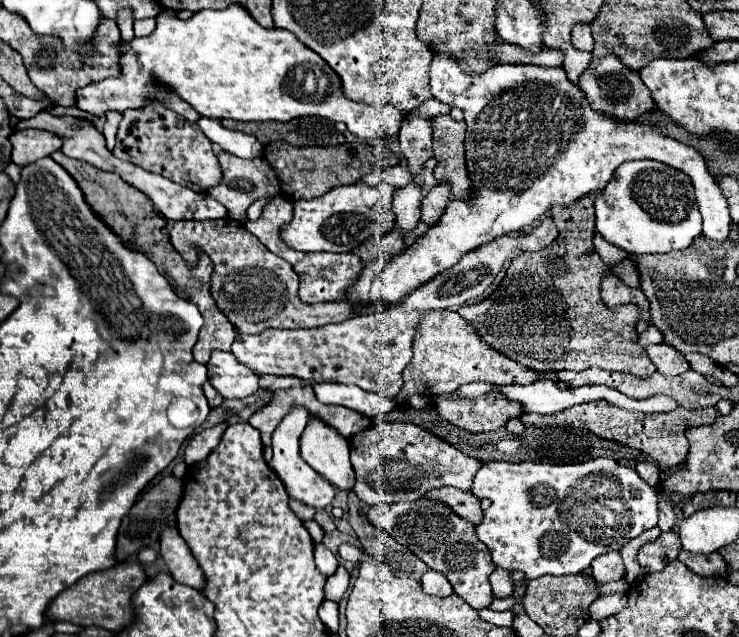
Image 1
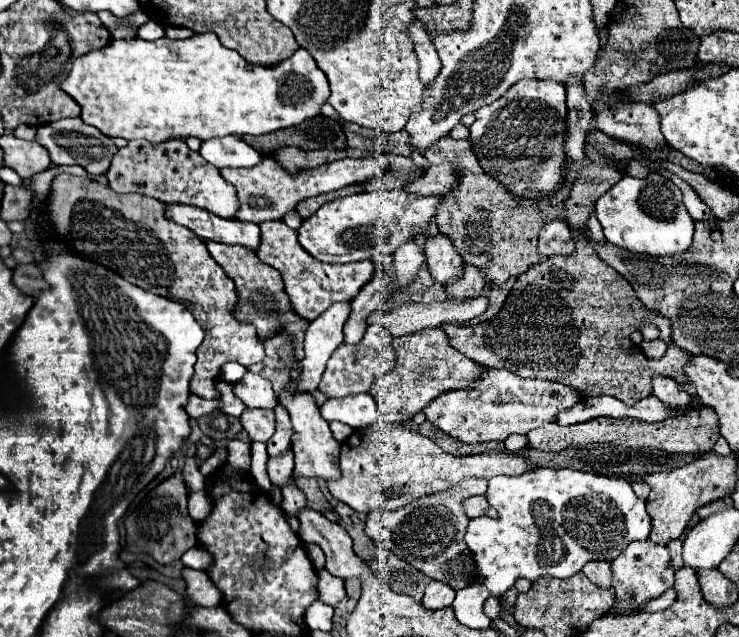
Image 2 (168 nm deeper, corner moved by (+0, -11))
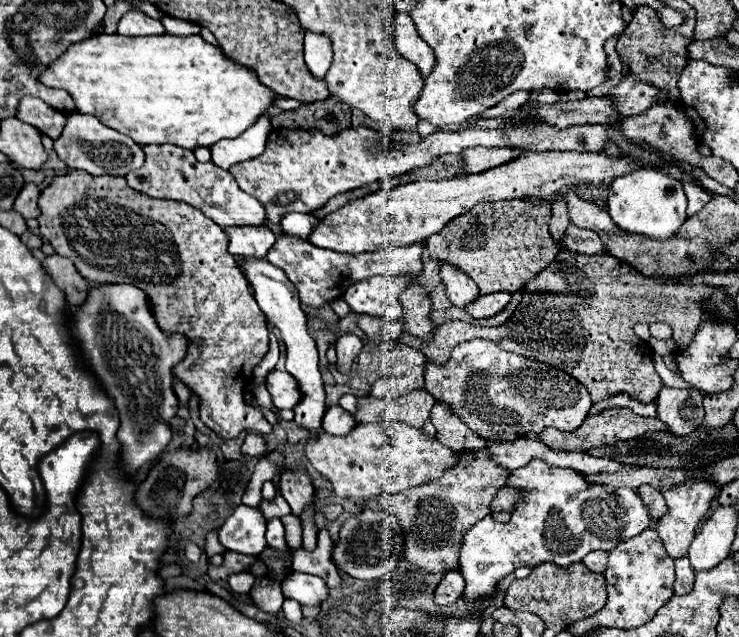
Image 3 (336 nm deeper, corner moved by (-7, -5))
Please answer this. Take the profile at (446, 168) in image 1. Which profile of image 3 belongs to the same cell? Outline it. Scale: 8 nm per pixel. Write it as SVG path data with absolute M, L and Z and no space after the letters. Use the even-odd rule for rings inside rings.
M506 199L496 203L474 205L468 213L452 219L440 233L428 237L428 255L436 265L456 265L466 273L482 293L524 289L526 281L534 279L558 255L558 247L548 231L550 207L542 203L526 203Z

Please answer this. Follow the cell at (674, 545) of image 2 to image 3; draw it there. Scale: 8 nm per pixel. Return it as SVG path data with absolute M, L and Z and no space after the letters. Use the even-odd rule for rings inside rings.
M680 557L676 561L676 581L674 581L674 593L684 595L690 593L694 587L694 569L690 567L688 557Z

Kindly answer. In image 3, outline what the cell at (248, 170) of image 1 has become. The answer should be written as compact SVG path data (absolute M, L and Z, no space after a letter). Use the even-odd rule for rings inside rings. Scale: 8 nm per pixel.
M364 125L348 127L336 137L328 137L316 129L274 129L268 137L266 151L256 159L232 165L230 173L234 175L242 191L254 195L266 207L268 219L272 223L278 223L284 213L314 213L338 193L346 193L374 181L398 177L408 171L428 167L434 159L442 155L458 155L470 147L516 147L526 151L602 151L608 139L614 139L624 153L642 157L646 165L656 163L656 169L666 175L672 175L680 181L696 181L688 171L670 165L662 157L644 151L638 145L628 143L624 135L612 125L576 125L568 129L556 129L550 125L508 125L494 131L480 127L464 131L438 129L428 137L420 137L418 131L408 129L392 129L390 133L382 133ZM382 135L386 135L386 145L382 143Z

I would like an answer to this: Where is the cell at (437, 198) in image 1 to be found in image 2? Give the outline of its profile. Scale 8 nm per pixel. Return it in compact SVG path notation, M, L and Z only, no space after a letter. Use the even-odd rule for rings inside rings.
M445 233L427 235L423 249L425 249L427 267L429 267L431 277L435 281L445 285L445 283L449 283L461 275L463 259L461 259L461 255L457 255L453 241L447 239Z

